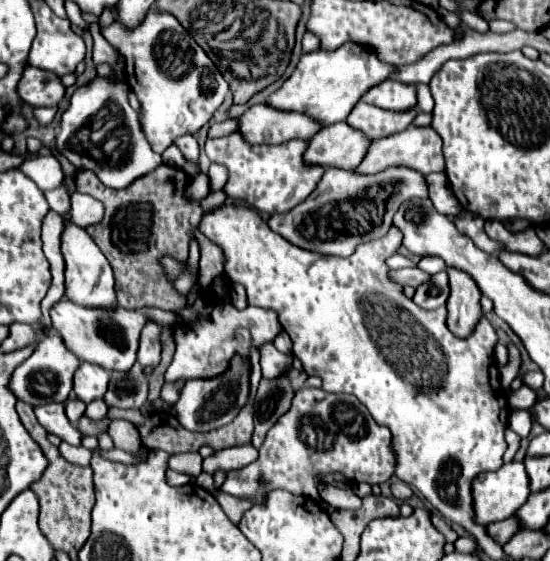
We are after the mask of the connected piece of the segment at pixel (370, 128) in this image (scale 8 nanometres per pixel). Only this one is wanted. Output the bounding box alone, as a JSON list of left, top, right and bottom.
[347,101,417,141]

